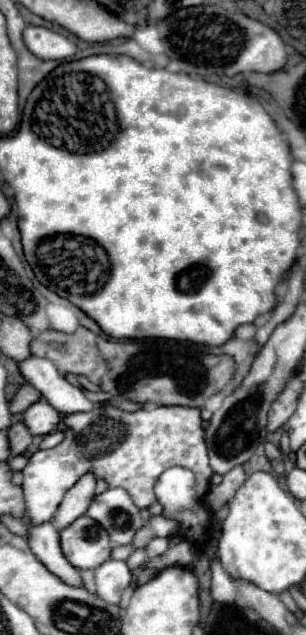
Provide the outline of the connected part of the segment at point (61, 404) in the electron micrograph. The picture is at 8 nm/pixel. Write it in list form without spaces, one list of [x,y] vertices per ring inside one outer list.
[[[31,355],[17,363],[17,367],[27,383],[35,385],[45,401],[49,401],[59,413],[71,415],[95,409],[95,403],[91,403],[79,387],[73,387],[65,377],[61,377],[49,359]]]

